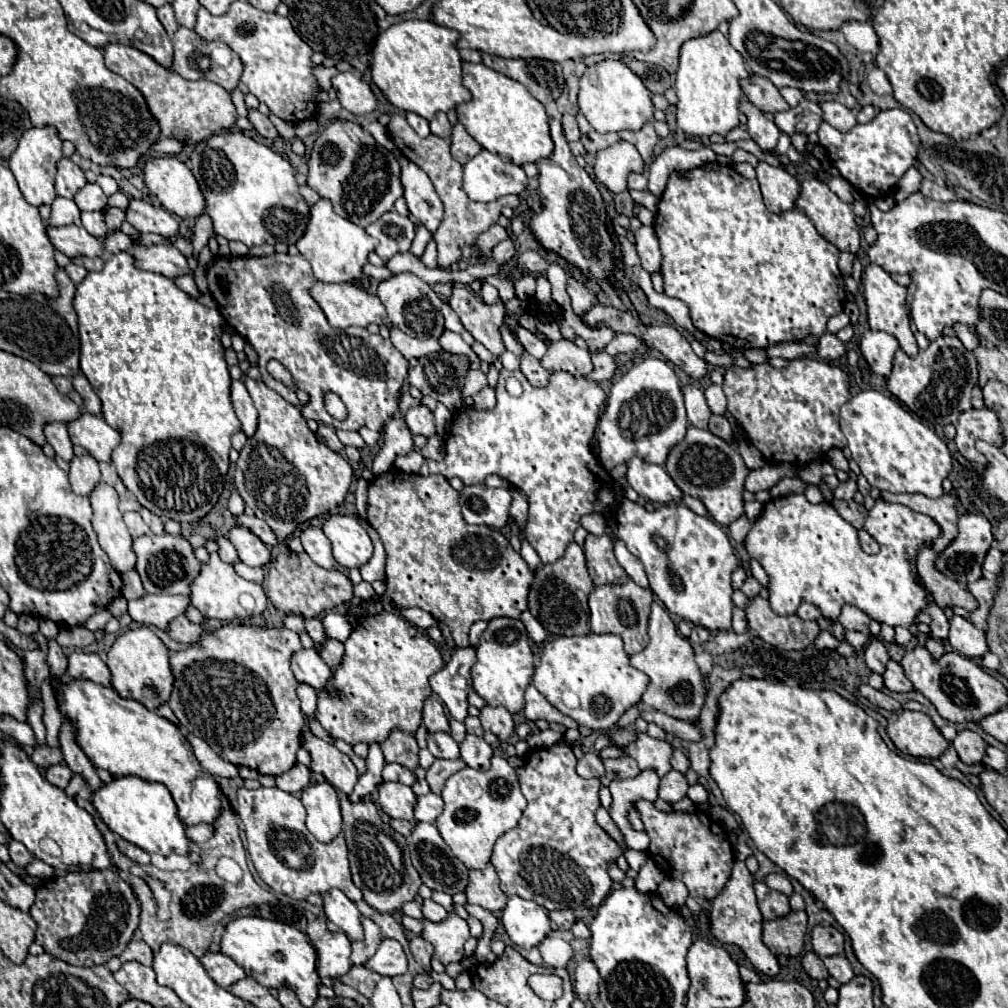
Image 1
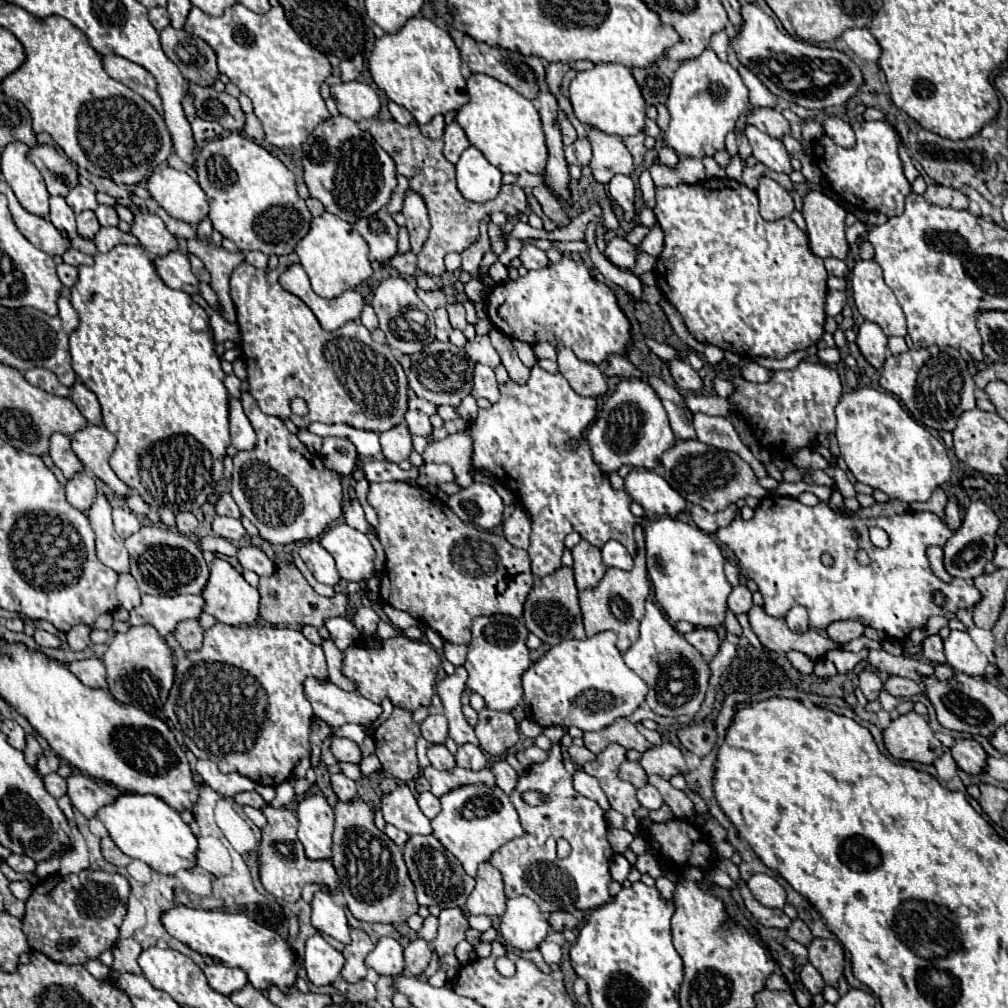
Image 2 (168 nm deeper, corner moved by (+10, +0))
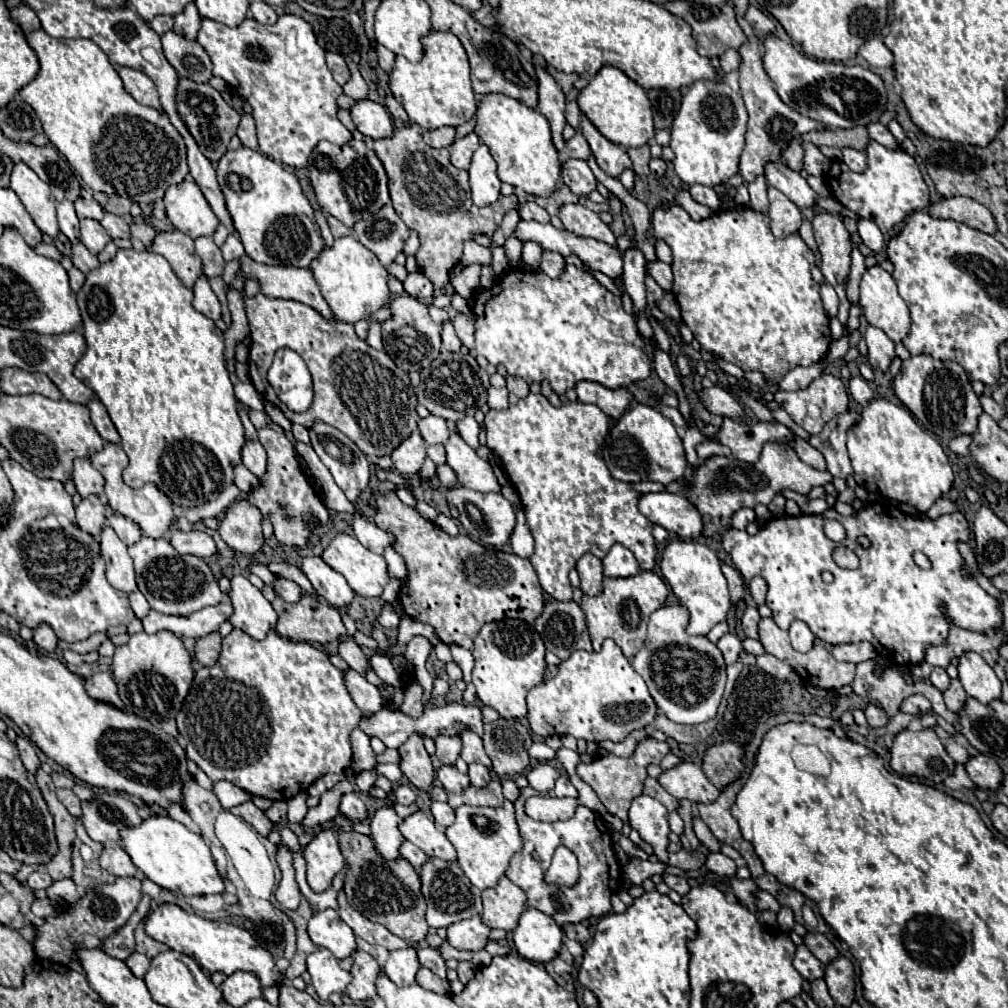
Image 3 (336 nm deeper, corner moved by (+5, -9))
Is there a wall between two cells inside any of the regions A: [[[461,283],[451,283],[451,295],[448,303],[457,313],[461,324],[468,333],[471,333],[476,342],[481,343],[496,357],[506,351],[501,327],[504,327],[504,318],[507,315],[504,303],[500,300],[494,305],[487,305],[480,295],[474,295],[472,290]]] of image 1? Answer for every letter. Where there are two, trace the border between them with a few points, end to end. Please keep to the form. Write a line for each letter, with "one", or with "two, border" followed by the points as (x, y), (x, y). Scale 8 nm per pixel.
A: one

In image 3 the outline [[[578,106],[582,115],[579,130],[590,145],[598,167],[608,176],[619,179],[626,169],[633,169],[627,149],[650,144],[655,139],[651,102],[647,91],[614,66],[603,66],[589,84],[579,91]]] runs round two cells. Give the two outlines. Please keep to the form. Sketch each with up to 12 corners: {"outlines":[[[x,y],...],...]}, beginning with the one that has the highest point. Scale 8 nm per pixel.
{"outlines":[[[603,66],[579,92],[580,111],[610,142],[654,141],[647,91]],[[584,114],[579,130],[598,167],[619,179],[633,169],[627,148],[607,140]]]}

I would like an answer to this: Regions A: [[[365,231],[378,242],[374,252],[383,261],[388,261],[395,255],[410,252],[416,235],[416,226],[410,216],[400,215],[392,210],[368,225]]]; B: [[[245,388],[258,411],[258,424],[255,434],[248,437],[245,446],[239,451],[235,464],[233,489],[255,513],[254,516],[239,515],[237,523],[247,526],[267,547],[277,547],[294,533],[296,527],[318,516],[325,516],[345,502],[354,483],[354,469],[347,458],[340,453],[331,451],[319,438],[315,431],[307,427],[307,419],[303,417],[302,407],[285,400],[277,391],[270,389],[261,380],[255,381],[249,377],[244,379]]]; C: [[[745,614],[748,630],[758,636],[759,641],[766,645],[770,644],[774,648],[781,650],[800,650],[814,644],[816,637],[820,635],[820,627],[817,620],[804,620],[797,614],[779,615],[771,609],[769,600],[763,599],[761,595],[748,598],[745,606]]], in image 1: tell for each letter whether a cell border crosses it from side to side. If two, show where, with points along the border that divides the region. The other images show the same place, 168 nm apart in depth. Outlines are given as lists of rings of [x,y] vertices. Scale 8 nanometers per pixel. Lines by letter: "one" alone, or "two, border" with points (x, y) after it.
A: one
B: two, border (254, 516), (258, 516), (266, 523), (274, 532), (279, 542)
C: one

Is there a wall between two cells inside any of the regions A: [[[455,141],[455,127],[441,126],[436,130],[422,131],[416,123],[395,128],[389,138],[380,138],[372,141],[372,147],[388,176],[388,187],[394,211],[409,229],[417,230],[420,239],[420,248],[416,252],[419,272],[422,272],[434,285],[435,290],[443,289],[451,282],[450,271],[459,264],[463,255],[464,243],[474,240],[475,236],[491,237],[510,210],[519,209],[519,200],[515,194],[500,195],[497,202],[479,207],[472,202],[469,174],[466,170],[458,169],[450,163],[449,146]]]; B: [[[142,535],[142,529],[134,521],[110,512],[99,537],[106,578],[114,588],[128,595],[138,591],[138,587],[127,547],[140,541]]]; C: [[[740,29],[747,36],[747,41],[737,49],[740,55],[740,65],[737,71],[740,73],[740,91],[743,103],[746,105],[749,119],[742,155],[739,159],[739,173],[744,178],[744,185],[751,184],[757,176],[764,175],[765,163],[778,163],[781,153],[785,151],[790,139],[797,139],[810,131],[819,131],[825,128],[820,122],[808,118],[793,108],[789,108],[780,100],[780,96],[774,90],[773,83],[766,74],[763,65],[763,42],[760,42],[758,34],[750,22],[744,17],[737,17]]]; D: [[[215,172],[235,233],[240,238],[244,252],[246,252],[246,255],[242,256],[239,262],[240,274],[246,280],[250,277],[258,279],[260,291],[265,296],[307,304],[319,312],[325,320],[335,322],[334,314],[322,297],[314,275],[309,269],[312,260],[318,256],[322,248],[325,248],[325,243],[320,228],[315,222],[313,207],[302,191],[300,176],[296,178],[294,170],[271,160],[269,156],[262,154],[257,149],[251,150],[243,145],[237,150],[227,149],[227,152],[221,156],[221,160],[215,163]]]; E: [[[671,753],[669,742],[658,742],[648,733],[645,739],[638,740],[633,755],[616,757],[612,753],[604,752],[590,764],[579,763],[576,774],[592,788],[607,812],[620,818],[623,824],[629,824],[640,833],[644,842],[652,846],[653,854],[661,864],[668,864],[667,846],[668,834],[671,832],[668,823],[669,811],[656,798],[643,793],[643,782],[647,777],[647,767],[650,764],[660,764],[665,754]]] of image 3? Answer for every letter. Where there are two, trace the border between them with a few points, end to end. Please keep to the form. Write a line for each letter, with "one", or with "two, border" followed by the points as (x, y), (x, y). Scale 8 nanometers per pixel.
A: two, border (423, 131), (422, 138), (426, 143), (433, 147), (445, 147), (448, 149)
B: two, border (106, 523), (116, 534), (127, 546)
C: one
D: two, border (246, 255), (258, 263), (308, 268)
E: two, border (642, 793), (629, 805), (626, 813), (629, 823)

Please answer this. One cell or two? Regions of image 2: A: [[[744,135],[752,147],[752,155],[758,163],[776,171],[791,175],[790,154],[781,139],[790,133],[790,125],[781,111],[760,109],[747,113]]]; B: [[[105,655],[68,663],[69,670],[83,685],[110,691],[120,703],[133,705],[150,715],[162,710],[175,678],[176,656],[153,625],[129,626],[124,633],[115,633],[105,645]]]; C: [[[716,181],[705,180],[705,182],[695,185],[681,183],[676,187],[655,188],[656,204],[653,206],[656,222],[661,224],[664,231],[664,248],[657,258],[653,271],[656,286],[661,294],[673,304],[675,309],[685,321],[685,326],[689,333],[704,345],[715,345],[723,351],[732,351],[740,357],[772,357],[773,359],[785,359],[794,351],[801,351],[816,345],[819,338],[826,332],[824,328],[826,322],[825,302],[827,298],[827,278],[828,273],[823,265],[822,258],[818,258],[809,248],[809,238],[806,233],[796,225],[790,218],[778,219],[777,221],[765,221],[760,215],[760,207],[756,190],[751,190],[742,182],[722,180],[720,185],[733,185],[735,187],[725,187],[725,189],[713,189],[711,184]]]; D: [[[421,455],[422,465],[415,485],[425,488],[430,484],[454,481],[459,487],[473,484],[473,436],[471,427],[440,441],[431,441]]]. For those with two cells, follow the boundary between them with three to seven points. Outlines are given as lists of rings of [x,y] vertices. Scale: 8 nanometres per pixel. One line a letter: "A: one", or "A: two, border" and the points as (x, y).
A: two, border (747, 126), (753, 124), (770, 137), (780, 140)
B: two, border (100, 656), (104, 665), (108, 689)
C: one
D: two, border (424, 462), (445, 463), (451, 469), (454, 480)

